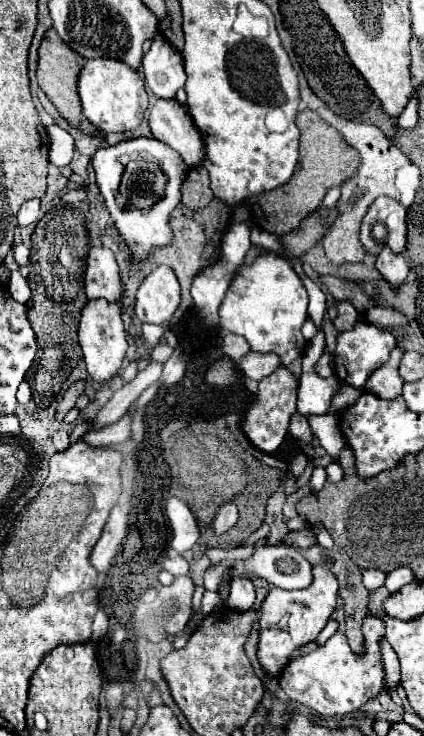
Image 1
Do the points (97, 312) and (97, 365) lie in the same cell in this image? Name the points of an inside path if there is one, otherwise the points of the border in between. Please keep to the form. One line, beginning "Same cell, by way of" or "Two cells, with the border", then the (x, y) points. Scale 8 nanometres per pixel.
Same cell, by way of (100, 343), (102, 356)

